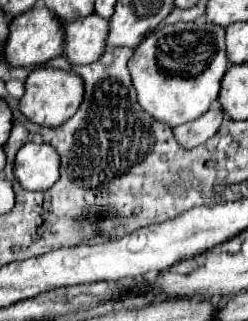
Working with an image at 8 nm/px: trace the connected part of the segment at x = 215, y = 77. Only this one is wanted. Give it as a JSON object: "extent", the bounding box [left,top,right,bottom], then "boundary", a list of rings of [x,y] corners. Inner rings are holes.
{"extent":[128,18,230,126],"boundary":[[[206,18],[194,22],[176,22],[164,26],[150,36],[146,36],[140,46],[134,50],[134,56],[128,62],[134,88],[138,92],[138,104],[156,120],[166,122],[168,126],[178,126],[190,120],[200,118],[210,110],[210,106],[218,100],[218,92],[222,88],[222,78],[230,66],[226,54],[226,30],[218,24],[208,22]]]}

